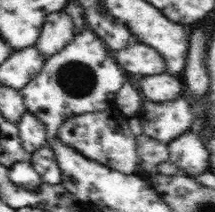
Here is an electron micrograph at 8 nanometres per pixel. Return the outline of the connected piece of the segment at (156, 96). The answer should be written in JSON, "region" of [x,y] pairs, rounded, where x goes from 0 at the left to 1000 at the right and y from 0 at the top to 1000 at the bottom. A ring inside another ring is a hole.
{"region":[[[772,340],[660,358],[651,377],[656,448],[679,476],[791,481],[791,472],[819,472],[856,425],[842,363],[800,358]]]}

